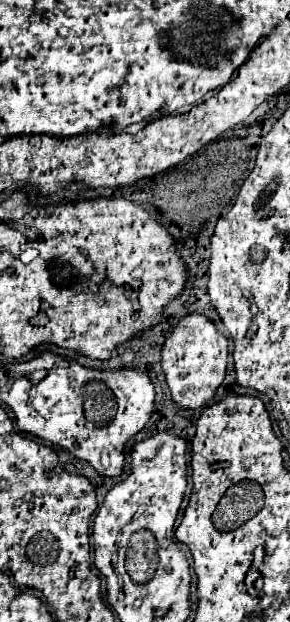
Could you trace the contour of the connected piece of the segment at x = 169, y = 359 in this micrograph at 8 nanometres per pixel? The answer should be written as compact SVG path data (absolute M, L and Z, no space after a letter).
M191 313L185 319L181 319L179 325L169 335L169 339L165 341L161 351L163 357L161 365L173 401L181 409L207 407L225 377L227 355L229 355L227 337L219 333L217 327L207 317L199 313Z

